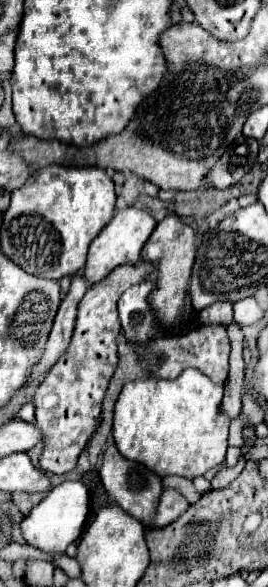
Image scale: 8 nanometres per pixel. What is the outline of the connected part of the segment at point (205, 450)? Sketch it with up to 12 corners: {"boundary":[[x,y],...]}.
{"boundary":[[195,368],[127,382],[115,446],[159,476],[227,452],[223,384]]}

